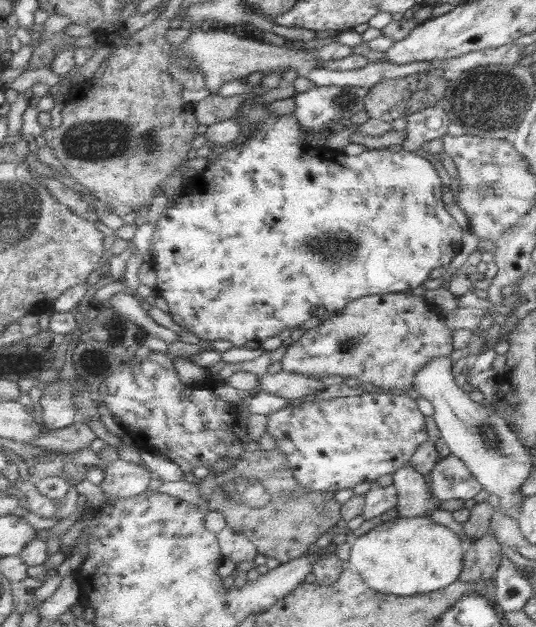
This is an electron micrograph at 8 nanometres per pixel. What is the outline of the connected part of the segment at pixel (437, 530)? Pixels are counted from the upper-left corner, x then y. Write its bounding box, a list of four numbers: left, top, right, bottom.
[349,516,466,596]

